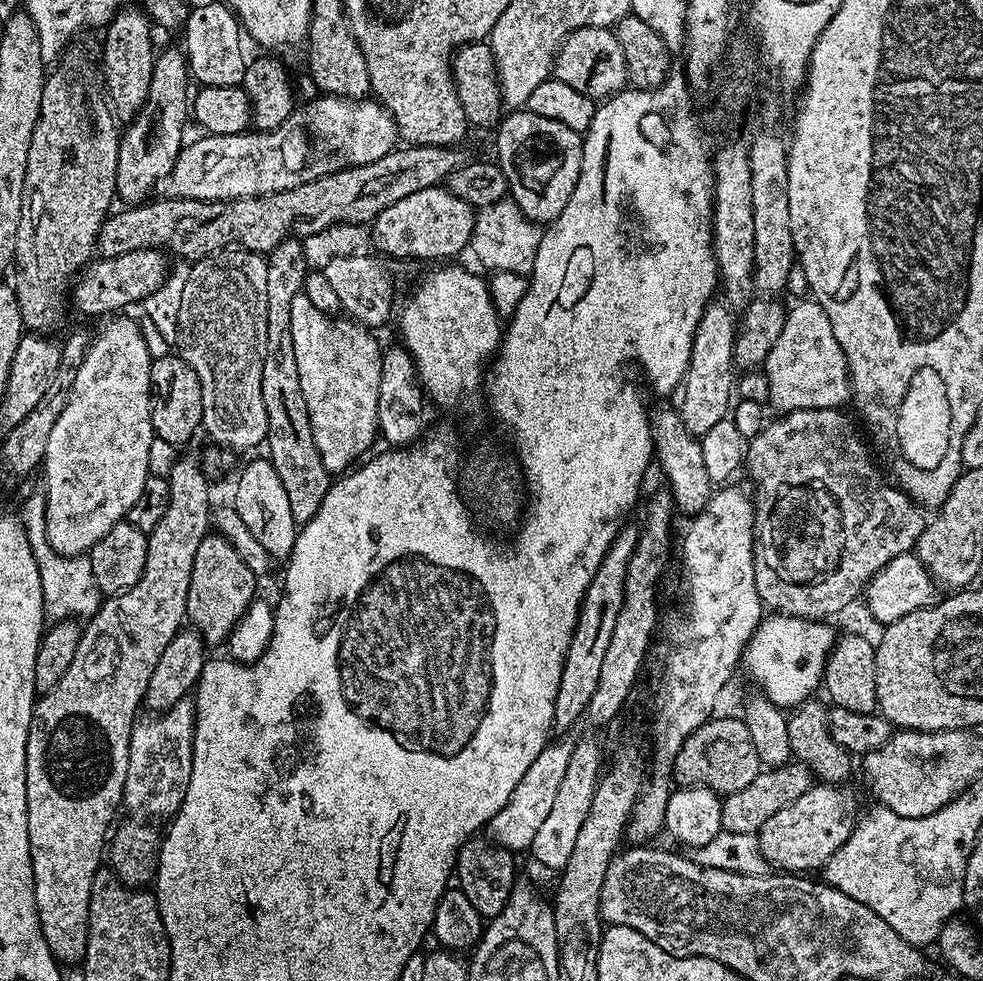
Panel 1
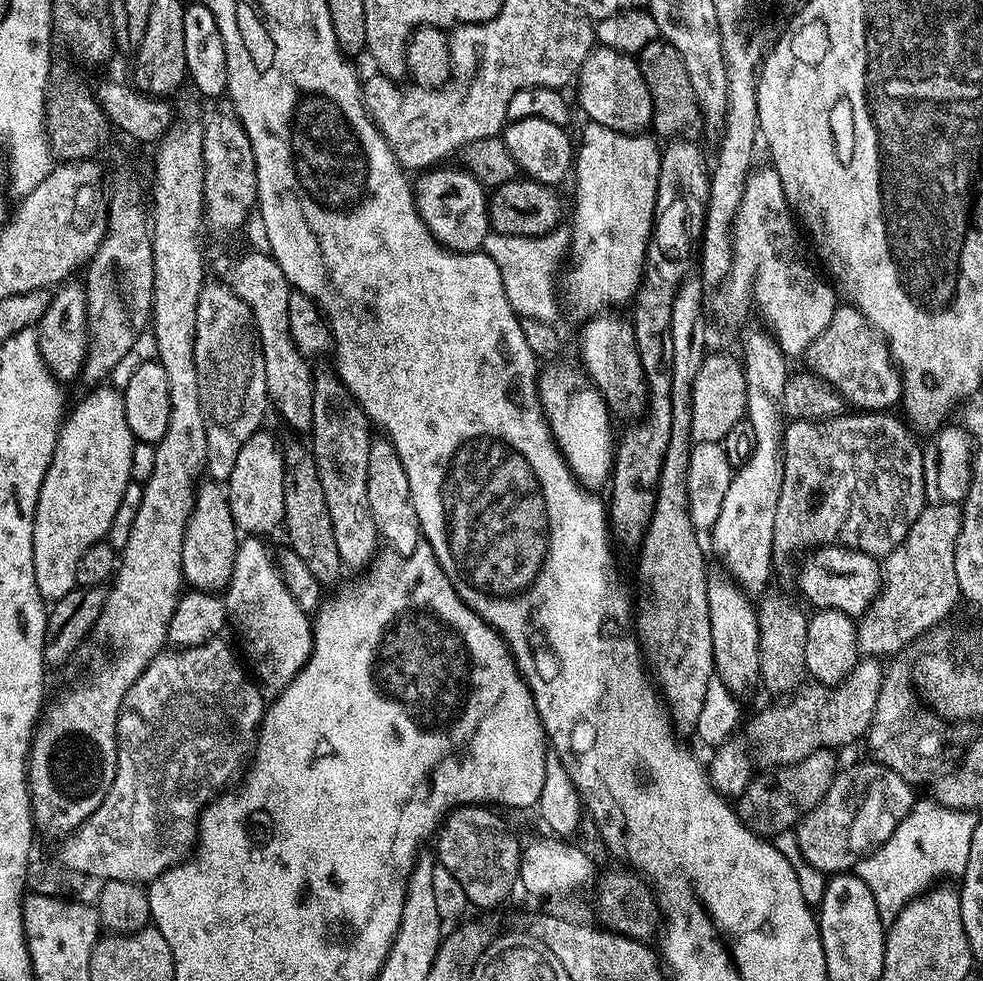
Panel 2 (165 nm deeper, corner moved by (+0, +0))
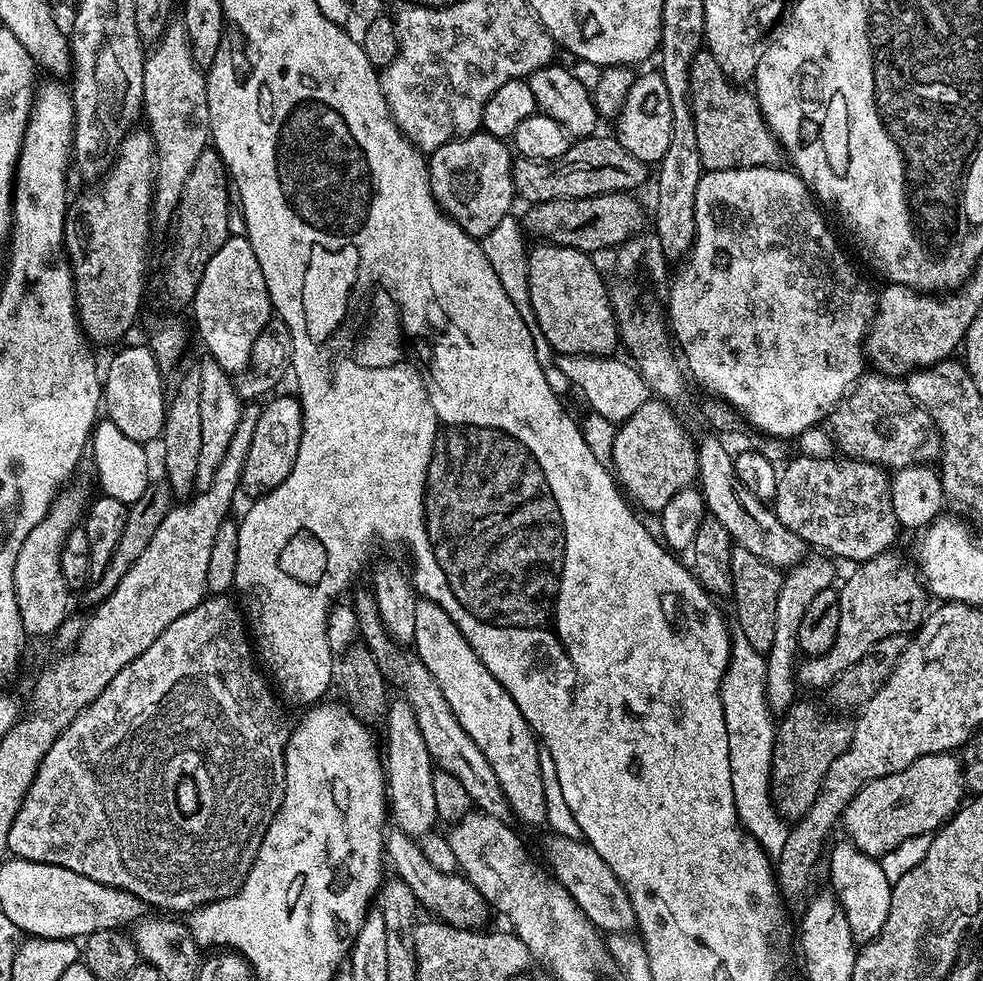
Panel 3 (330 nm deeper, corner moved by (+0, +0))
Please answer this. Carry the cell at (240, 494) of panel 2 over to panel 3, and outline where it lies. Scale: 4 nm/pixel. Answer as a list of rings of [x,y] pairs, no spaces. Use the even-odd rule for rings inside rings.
[[[273,395],[267,405],[266,403],[260,409],[260,417],[258,418],[258,426],[254,428],[254,442],[250,444],[250,454],[246,454],[246,466],[242,466],[242,478],[240,479],[240,487],[246,493],[249,492],[249,497],[255,498],[258,496],[265,496],[270,490],[274,490],[278,486],[282,486],[282,482],[286,482],[286,474],[290,474],[290,470],[294,470],[294,458],[298,458],[298,442],[302,438],[302,409],[300,409],[299,399],[295,395],[289,396]]]

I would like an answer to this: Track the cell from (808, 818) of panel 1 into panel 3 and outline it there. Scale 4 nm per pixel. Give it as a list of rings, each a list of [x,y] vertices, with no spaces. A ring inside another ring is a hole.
[[[951,752],[930,754],[910,762],[910,766],[898,770],[898,774],[886,774],[886,778],[861,786],[844,808],[842,828],[844,824],[844,832],[848,835],[845,837],[855,848],[867,856],[879,858],[894,850],[894,846],[906,842],[906,838],[935,833],[956,815],[965,796],[961,761]]]

